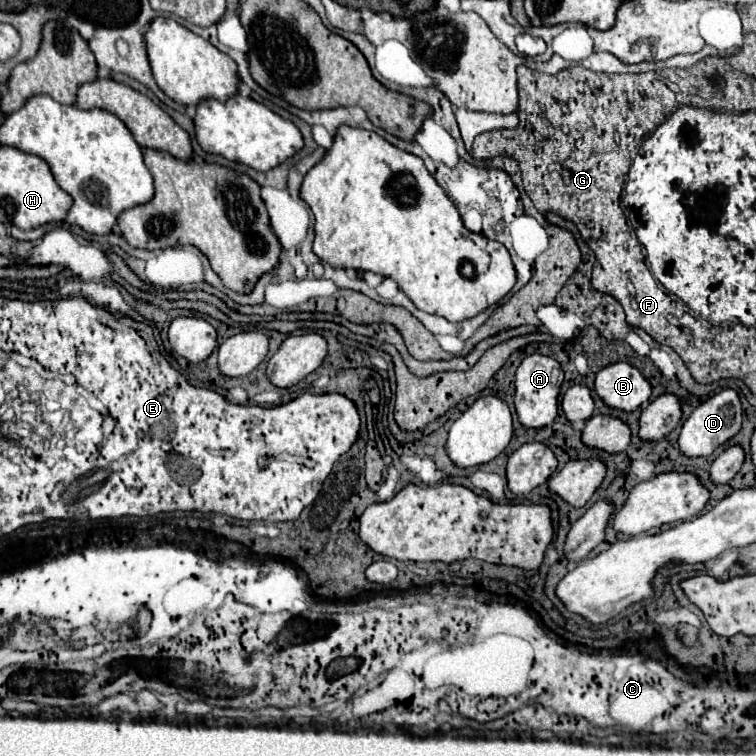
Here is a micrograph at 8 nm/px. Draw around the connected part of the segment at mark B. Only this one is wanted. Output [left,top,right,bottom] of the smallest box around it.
[595,362,651,412]

